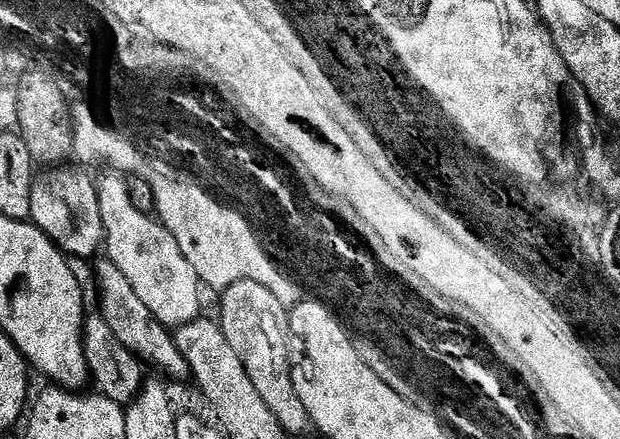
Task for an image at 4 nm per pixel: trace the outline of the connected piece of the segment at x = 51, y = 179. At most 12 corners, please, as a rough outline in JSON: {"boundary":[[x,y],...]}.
{"boundary":[[49,168],[31,192],[33,225],[89,258],[105,229],[94,179]]}

